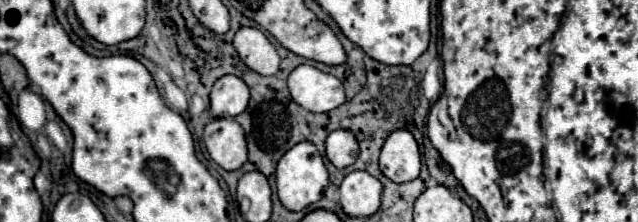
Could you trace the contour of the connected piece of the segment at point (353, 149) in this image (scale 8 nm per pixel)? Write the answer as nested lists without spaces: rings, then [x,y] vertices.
[[[337,129],[337,131],[329,133],[325,145],[327,145],[327,159],[337,169],[351,165],[359,155],[359,143],[357,143],[355,135],[347,129]]]

